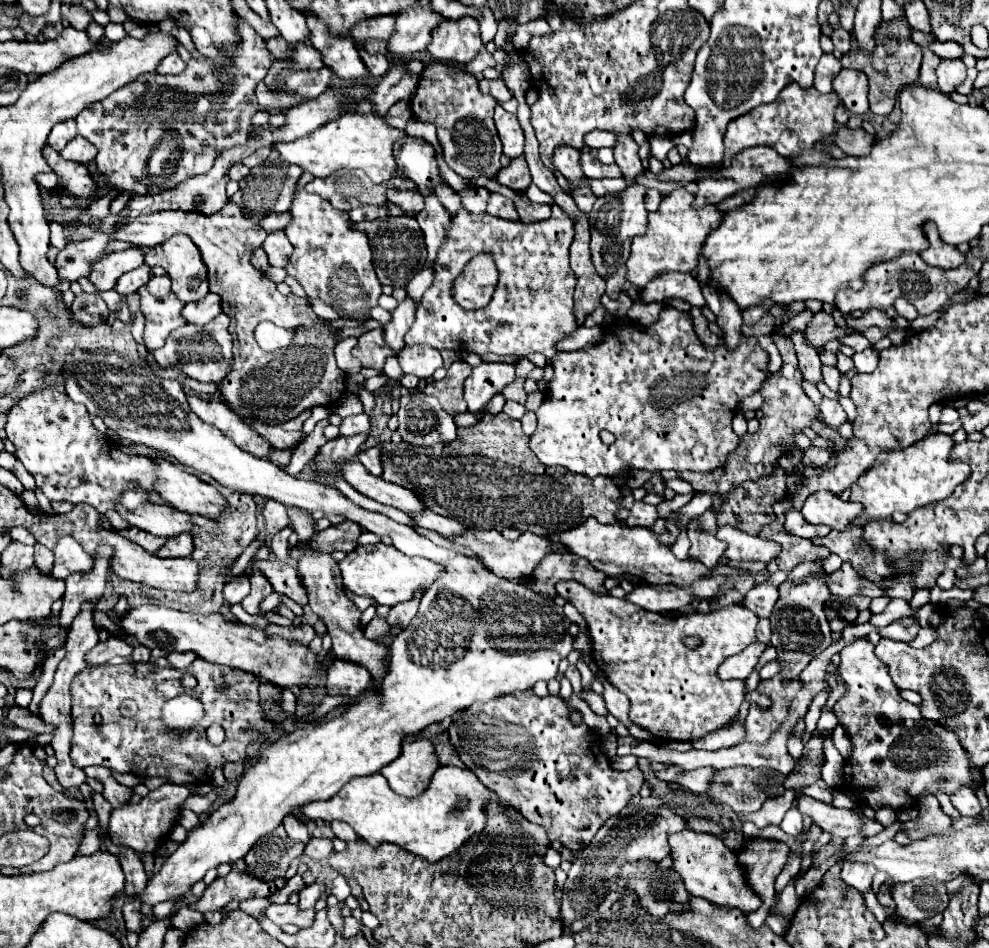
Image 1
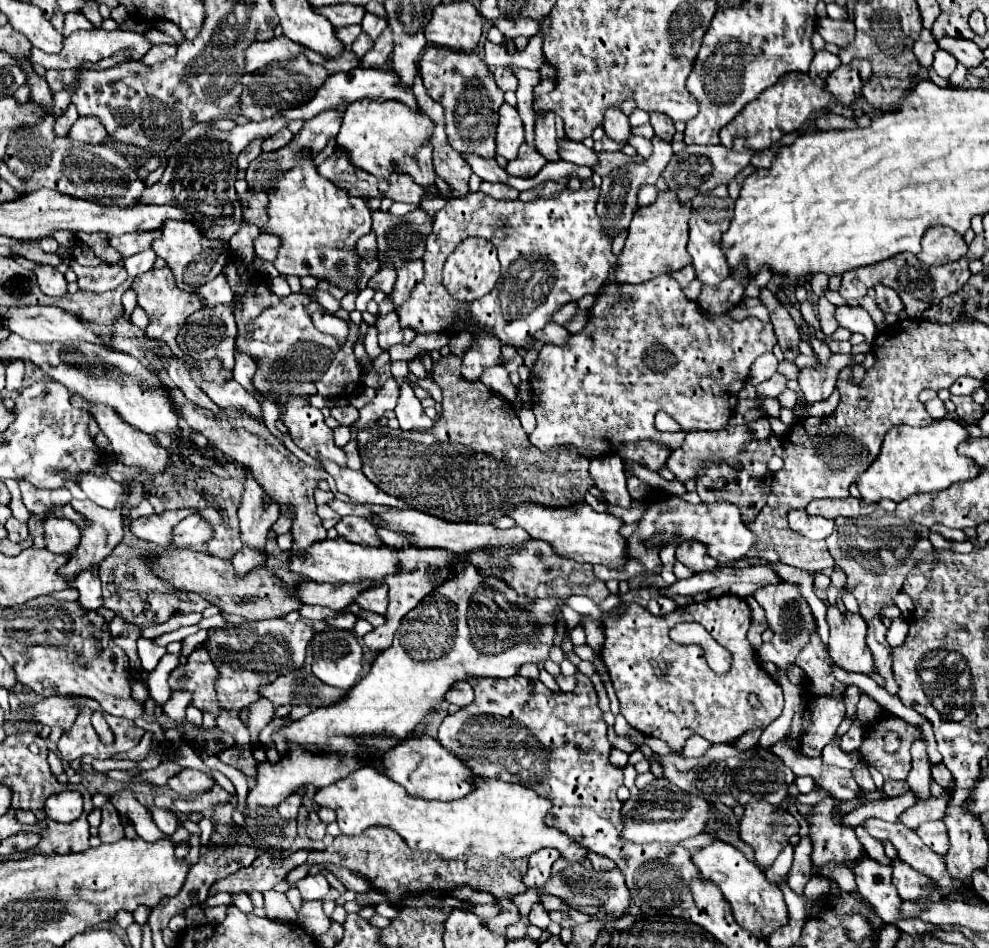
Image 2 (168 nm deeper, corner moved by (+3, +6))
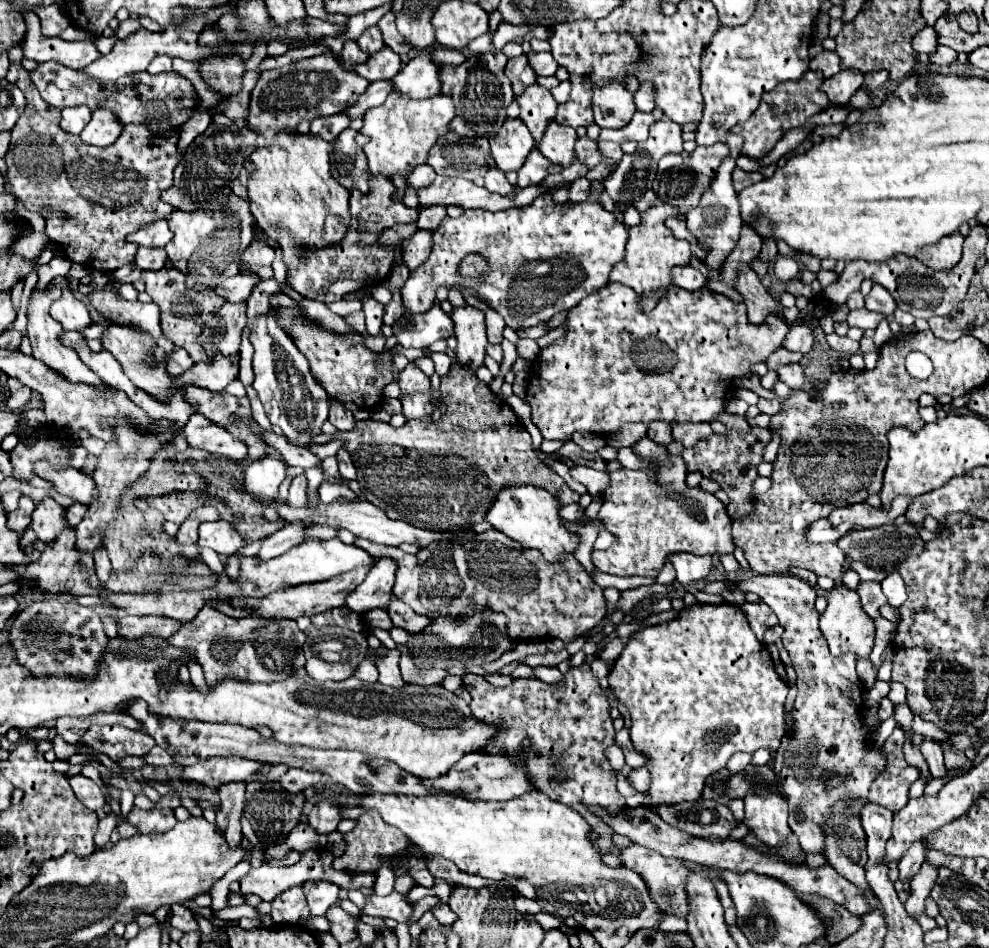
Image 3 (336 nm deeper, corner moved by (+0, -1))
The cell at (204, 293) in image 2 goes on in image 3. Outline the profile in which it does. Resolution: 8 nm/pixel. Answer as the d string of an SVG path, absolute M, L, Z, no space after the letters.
M238 273L236 277L230 277L230 279L222 281L218 287L214 287L214 291L230 303L240 303L250 297L250 293L258 285L258 281L260 281L260 277L256 273L254 275Z

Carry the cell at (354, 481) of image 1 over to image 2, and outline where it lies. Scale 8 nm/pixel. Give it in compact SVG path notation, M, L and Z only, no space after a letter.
M291 398L285 406L283 422L289 428L291 440L309 456L319 460L331 460L341 468L347 468L347 456L343 448L335 446L333 430L323 422L321 410L307 404L307 398Z

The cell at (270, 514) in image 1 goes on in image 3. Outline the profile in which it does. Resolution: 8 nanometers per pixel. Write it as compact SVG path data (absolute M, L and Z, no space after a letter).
M260 457L246 465L246 489L252 495L276 497L278 487L284 481L286 465L274 457Z

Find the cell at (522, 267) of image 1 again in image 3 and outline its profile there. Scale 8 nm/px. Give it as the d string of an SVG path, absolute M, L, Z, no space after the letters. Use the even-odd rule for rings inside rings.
M592 183L594 189L584 203L554 203L550 195L538 195L530 205L526 207L512 207L506 211L484 211L484 209L466 209L460 217L444 217L442 223L434 231L434 247L428 255L428 259L410 273L408 281L402 287L402 299L406 313L424 313L434 305L436 299L436 289L438 287L450 287L458 285L458 279L466 279L466 291L478 291L482 293L488 301L490 307L496 309L506 325L512 329L522 329L528 325L536 325L536 321L548 321L554 313L568 311L578 305L584 297L590 293L602 289L608 285L608 275L612 271L612 265L616 261L622 261L624 251L626 251L626 239L628 231L626 227L616 221L616 217L608 211L604 211L596 199L600 193L600 183ZM470 255L482 255L488 263L486 279L484 281L474 281L468 277L462 277L458 267L460 261Z

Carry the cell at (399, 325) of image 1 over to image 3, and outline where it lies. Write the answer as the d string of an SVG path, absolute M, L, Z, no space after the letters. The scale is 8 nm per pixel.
M416 229L416 233L402 243L402 261L408 265L410 271L428 259L432 243L434 243L432 231L426 231L426 229Z

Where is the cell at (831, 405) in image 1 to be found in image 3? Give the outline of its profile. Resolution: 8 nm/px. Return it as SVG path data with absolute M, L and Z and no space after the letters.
M790 363L790 365L784 365L784 367L778 367L778 377L792 389L802 389L802 381L804 381L804 371L802 371L802 365L798 363Z

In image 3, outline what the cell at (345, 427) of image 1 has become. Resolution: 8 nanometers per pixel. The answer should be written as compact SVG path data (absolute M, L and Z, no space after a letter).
M332 401L330 403L330 417L328 417L328 421L338 431L350 431L350 429L354 429L354 423L356 423L352 413L348 409L344 409L344 405L340 401Z

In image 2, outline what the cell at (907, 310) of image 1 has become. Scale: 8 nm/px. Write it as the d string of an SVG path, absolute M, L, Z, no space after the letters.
M875 286L875 294L877 294L877 304L885 314L901 314L905 310L901 298L897 298L895 290L889 290L885 286Z

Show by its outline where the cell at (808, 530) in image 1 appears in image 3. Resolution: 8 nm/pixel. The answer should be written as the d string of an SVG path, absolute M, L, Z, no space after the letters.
M820 519L816 523L812 523L812 529L808 529L808 539L812 543L826 543L826 541L838 541L840 537L844 537L846 533L850 533L854 529L852 523L840 523L840 525L832 525L828 519Z

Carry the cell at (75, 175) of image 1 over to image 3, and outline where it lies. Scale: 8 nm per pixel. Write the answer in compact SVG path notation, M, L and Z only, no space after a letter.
M18 45L8 49L10 67L6 81L14 83L26 97L26 109L20 121L12 129L12 143L8 149L8 181L12 193L24 203L28 211L38 211L46 219L46 235L52 243L58 243L64 255L88 269L112 273L118 267L133 263L138 245L126 241L126 235L148 225L156 219L168 217L174 207L160 199L164 189L174 185L174 169L182 161L184 153L178 149L178 133L170 131L164 137L152 133L146 125L126 125L118 141L110 147L88 147L80 137L64 133L60 129L60 111L48 105L38 89L28 81L28 71L22 67L22 49Z

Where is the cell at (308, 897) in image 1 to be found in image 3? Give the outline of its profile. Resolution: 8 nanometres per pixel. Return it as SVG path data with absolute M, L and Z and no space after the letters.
M308 881L304 885L304 893L308 899L310 915L324 915L332 905L338 903L338 887L328 881Z

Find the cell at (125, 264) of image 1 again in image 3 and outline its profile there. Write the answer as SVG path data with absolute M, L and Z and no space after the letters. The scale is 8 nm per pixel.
M158 219L154 223L144 225L136 233L128 235L128 241L134 241L138 245L148 245L148 247L164 247L172 239L172 231L168 229L166 219Z

